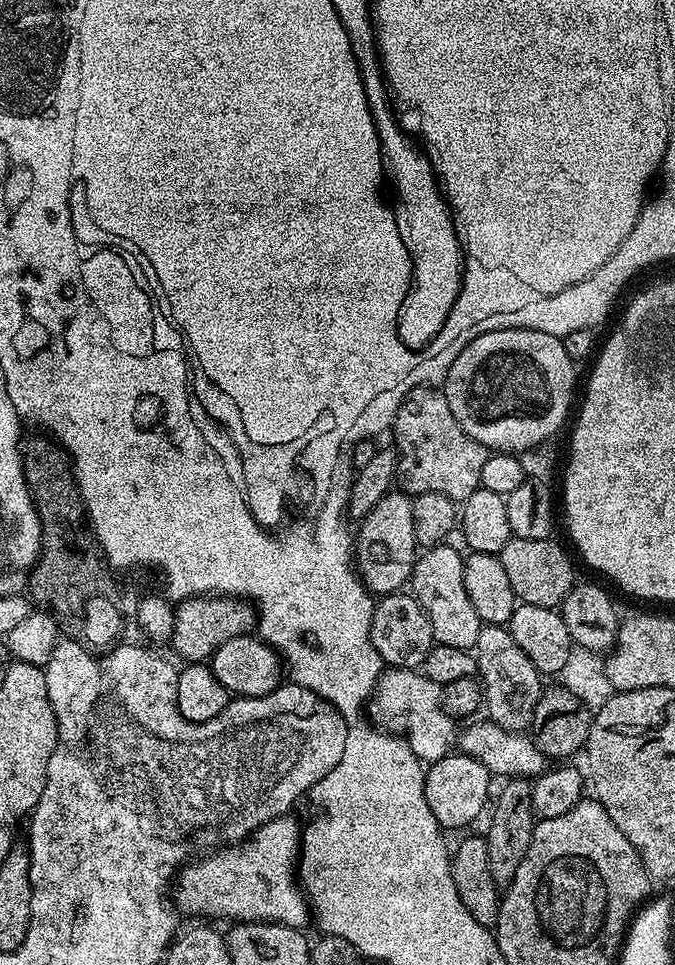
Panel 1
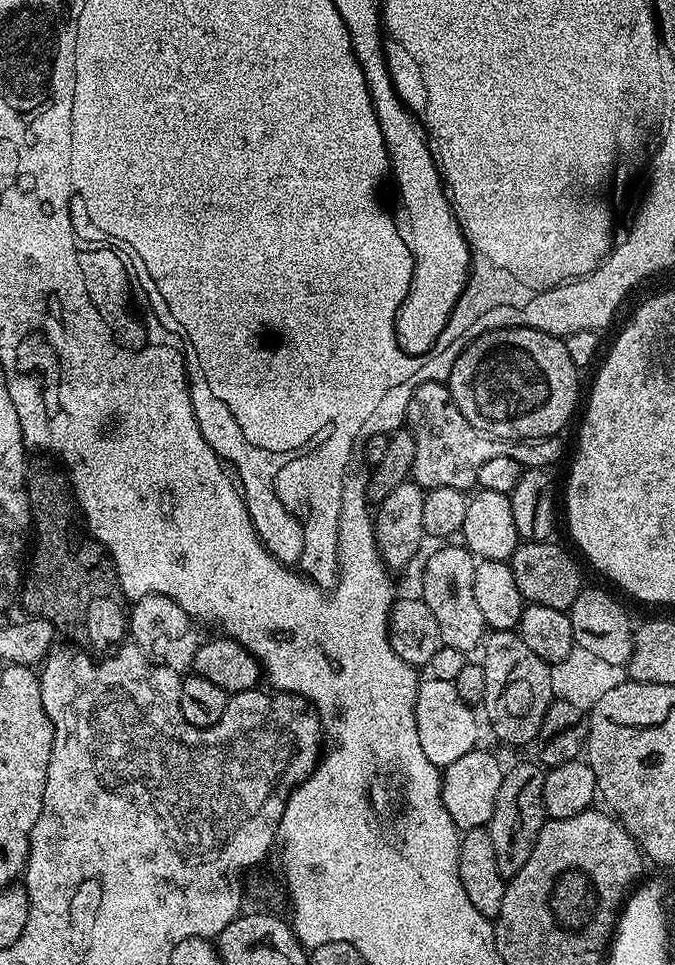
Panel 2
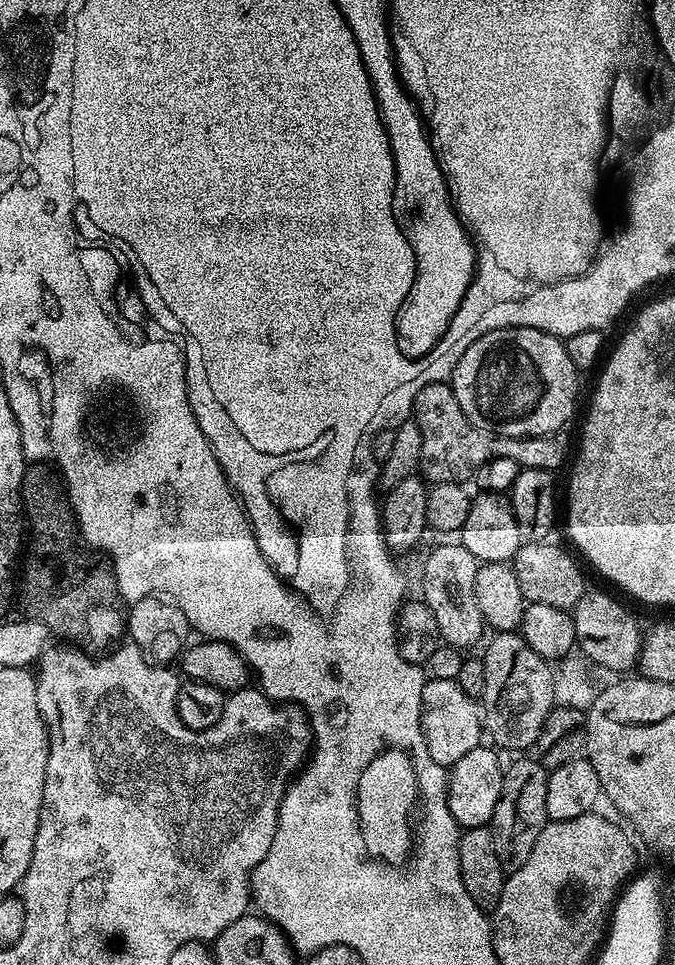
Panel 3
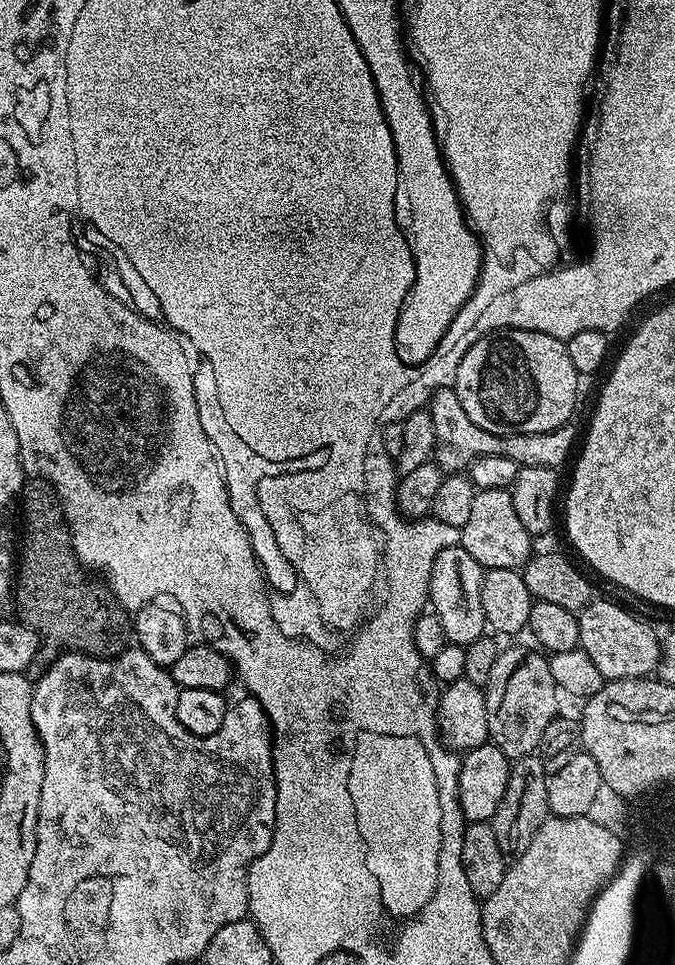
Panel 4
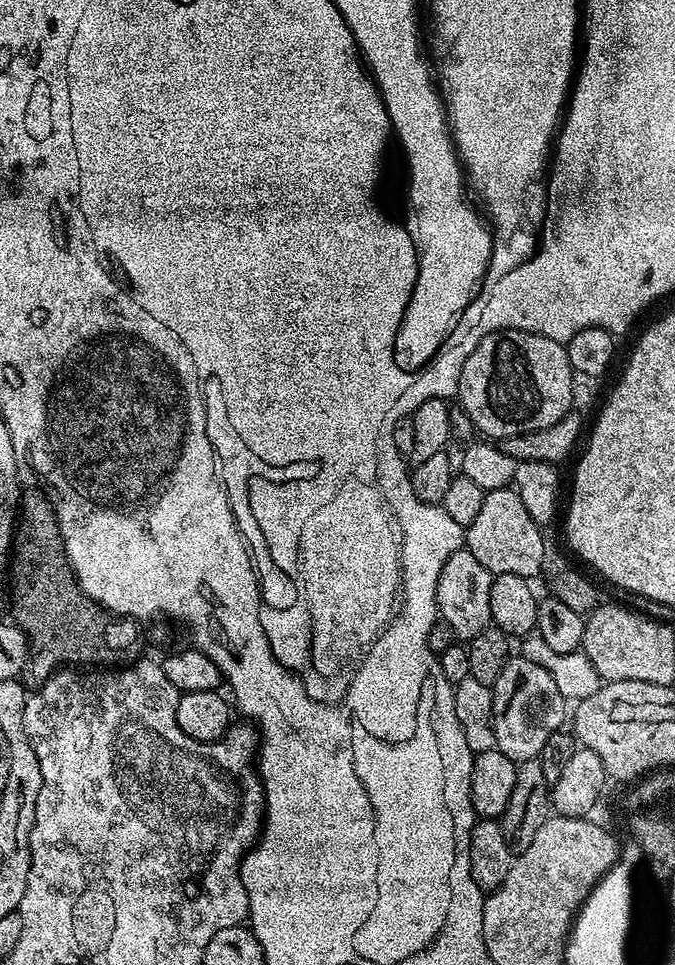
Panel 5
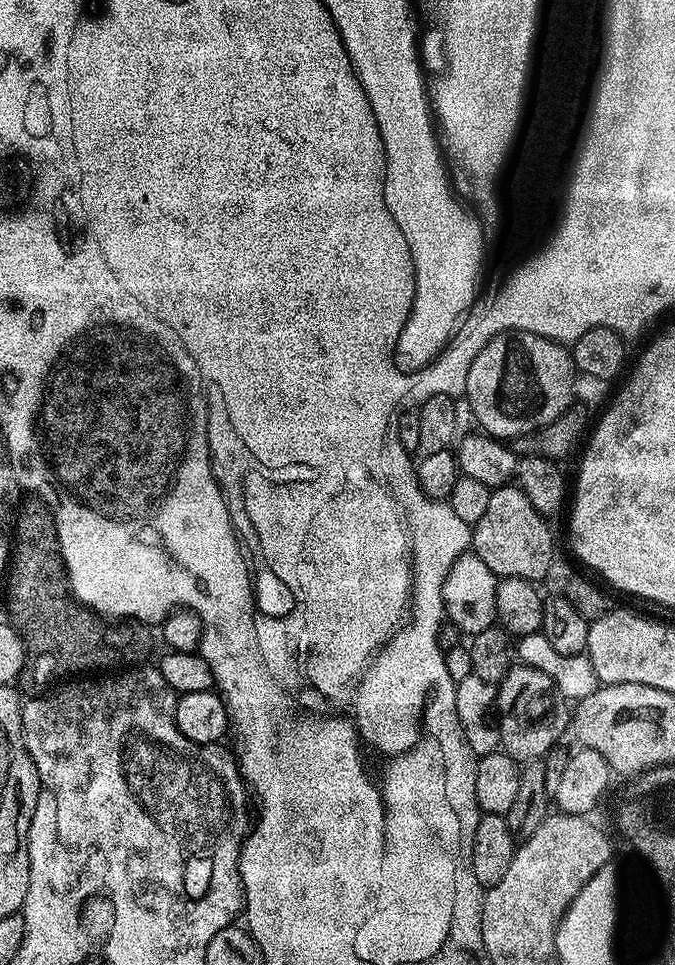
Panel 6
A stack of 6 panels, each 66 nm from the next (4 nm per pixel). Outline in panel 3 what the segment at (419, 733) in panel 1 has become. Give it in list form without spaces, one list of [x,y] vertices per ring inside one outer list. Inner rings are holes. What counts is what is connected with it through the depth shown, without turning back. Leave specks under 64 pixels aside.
[[[429,679],[424,685],[422,698],[424,714],[420,724],[424,727],[428,758],[433,765],[451,766],[458,762],[458,758],[462,758],[462,754],[470,754],[470,750],[481,747],[480,735],[483,737],[486,732],[482,708],[477,697],[462,688],[459,679]]]

